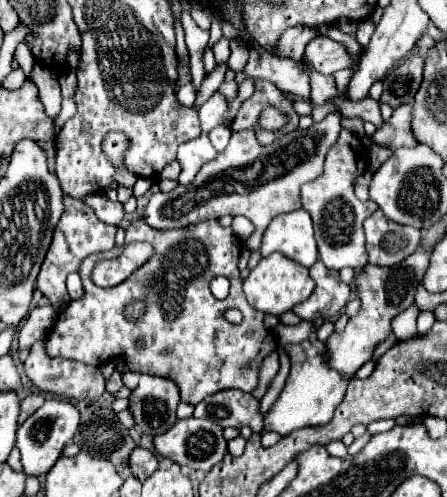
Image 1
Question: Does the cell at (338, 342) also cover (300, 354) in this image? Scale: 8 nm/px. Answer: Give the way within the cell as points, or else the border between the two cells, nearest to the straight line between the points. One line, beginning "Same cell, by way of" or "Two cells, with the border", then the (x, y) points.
Two cells, with the border (325, 344), (324, 362), (329, 367), (335, 369), (335, 371), (338, 371), (339, 375), (348, 384)

